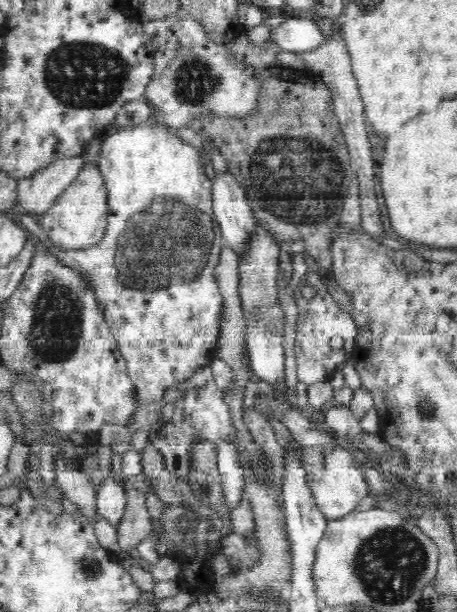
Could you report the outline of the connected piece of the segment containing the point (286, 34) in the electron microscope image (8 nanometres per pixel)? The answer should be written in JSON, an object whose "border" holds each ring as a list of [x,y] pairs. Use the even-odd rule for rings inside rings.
{"border":[[[294,16],[281,23],[272,33],[272,43],[280,44],[282,51],[312,51],[328,43],[328,37],[311,17]]]}

